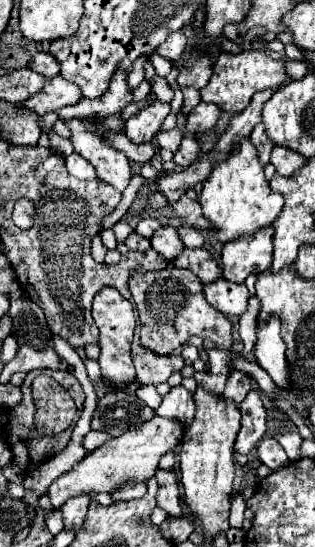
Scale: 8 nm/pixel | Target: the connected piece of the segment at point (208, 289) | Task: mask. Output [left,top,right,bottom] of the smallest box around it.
[205,278,249,316]

